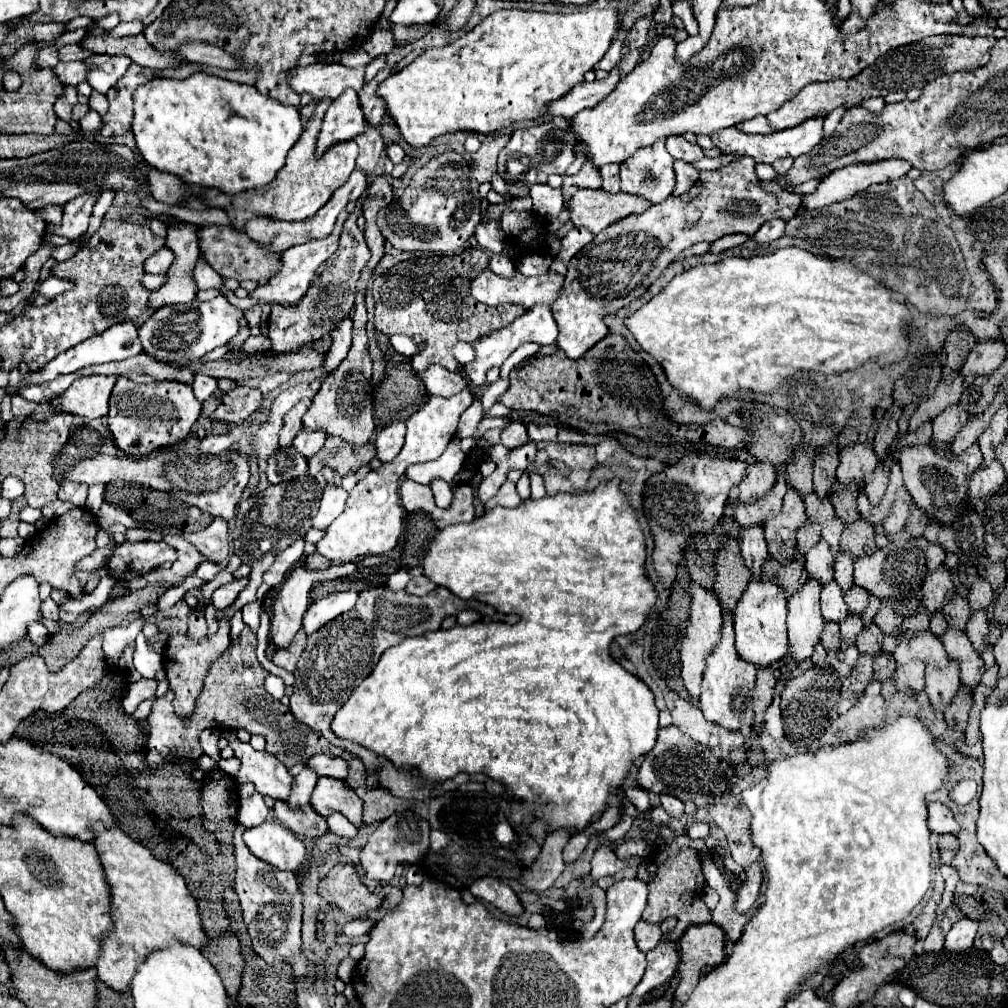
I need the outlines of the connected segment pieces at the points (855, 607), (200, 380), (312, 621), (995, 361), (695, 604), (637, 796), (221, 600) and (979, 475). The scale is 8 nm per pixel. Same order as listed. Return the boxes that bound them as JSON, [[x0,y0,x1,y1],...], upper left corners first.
[[845,586,869,614],[193,376,217,402],[303,590,359,634],[961,338,1007,376],[679,584,721,698],[625,788,649,812],[213,578,249,610],[969,460,1005,502]]

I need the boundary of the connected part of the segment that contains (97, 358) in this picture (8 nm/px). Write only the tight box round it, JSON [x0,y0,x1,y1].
[15,322,143,392]

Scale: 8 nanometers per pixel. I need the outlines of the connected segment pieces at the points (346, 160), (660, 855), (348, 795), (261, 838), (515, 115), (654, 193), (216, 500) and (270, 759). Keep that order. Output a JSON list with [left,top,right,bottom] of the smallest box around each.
[[203,98,357,230],[642,848,711,942],[311,778,363,824],[243,820,307,872],[377,6,621,148],[621,140,675,204],[65,446,249,520],[229,734,293,800]]

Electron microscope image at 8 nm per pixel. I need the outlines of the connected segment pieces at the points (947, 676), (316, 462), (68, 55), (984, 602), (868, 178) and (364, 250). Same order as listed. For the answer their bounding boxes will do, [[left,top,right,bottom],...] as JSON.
[[925,658,959,712],[309,438,375,476],[61,44,93,62],[969,578,993,610],[799,158,913,214],[269,210,371,354]]

